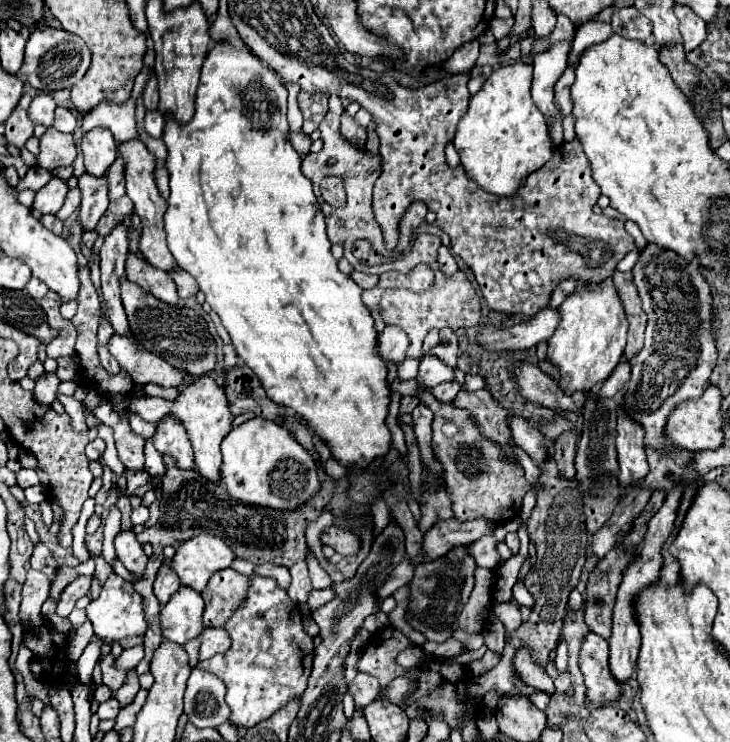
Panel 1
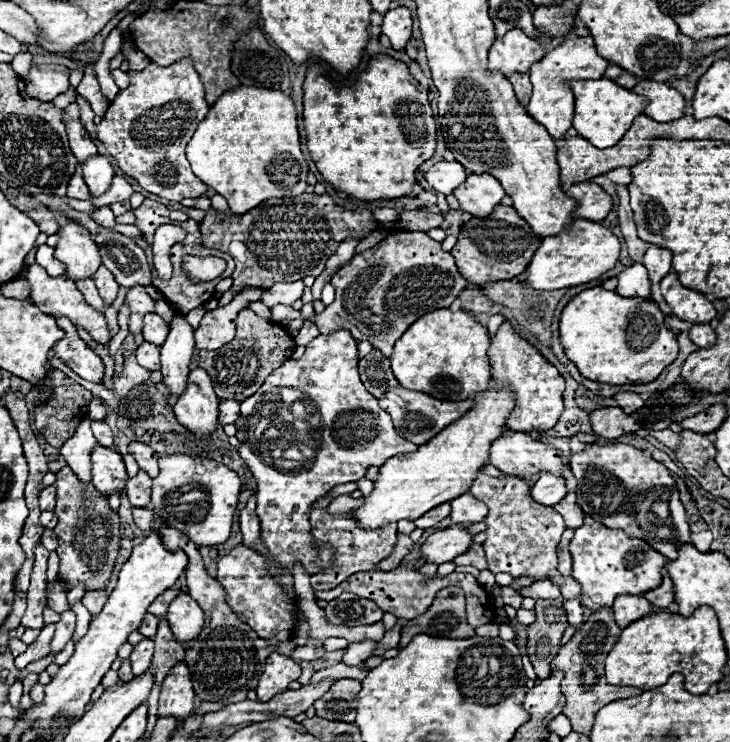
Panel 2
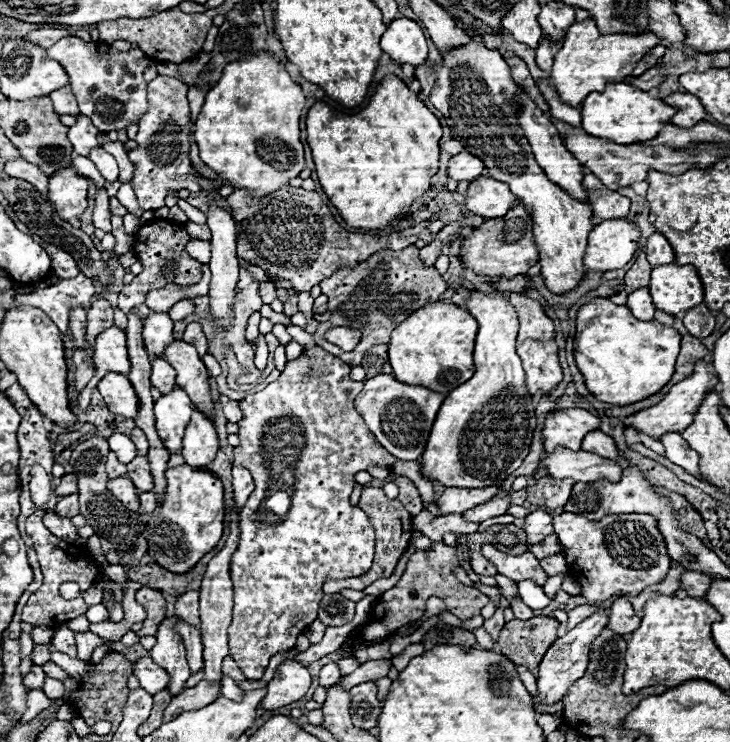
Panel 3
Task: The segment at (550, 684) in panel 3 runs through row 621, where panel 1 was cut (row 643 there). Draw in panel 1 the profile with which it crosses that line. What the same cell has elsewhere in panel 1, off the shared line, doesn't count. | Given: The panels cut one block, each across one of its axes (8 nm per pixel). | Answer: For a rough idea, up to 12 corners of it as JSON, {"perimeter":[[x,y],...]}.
{"perimeter":[[590,632],[580,670],[592,706],[614,704],[622,684],[608,666],[608,642]]}

